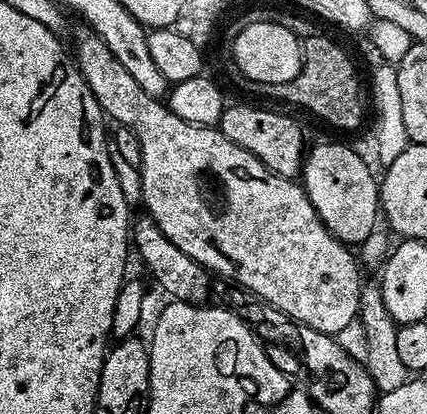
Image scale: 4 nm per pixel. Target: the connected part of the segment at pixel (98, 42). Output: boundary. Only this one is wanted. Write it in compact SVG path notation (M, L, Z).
M78 24L77 27L73 37L75 41L73 53L77 68L81 70L81 75L87 81L91 93L99 101L102 112L112 122L114 119L114 124L129 127L131 133L135 133L135 137L139 137L139 149L141 150L141 166L139 168L141 172L141 203L147 214L155 221L155 225L159 225L159 229L163 231L163 237L167 237L167 241L171 241L171 245L175 245L175 249L183 249L183 253L187 253L187 257L199 261L199 265L203 265L214 276L222 275L225 279L234 279L238 288L249 291L252 295L258 295L263 301L267 301L275 309L279 309L287 317L291 317L296 323L302 323L311 329L319 329L319 333L327 333L334 337L340 336L340 331L347 330L352 323L355 323L360 309L360 293L363 286L363 278L361 279L362 268L359 266L354 252L352 255L349 252L350 248L346 244L339 242L325 228L319 213L311 205L304 186L300 182L284 179L281 175L276 175L271 169L267 169L267 165L263 165L263 161L259 161L259 157L255 157L247 149L235 145L235 141L228 139L216 126L200 127L194 123L183 121L183 117L175 114L161 99L153 99L147 93L143 93L143 88L137 84L135 77L131 77L131 73L127 73L127 68L119 62L119 57L115 57L111 53L111 49L107 48L106 43L85 24Z

